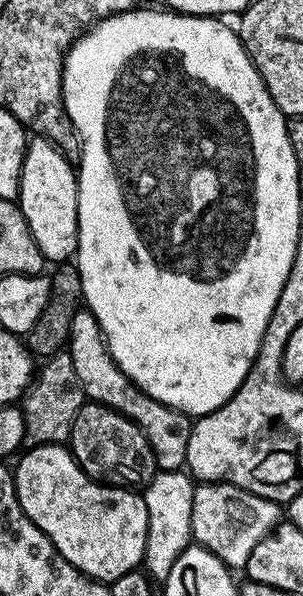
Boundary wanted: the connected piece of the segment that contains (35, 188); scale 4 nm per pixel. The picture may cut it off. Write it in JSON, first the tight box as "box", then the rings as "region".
{"box":[17,139,77,265],"region":[[[46,139],[28,140],[17,199],[23,217],[27,217],[31,237],[35,237],[35,245],[39,245],[45,260],[53,265],[72,260],[77,253],[77,171]]]}

